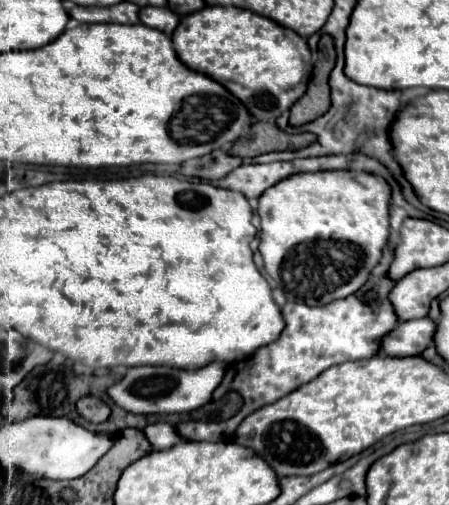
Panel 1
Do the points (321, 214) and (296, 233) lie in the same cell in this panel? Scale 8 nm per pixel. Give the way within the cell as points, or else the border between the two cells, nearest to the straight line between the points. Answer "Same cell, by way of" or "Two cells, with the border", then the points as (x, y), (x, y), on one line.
Same cell, by way of (311, 228)

